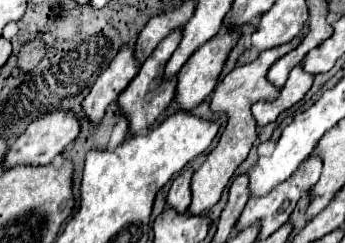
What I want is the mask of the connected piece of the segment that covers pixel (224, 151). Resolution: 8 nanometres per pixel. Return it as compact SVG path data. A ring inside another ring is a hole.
M302 33L296 35L290 43L282 45L282 47L272 47L270 51L262 51L262 55L258 55L256 59L252 59L250 63L242 63L238 67L234 67L214 89L212 93L212 101L210 101L210 109L214 113L222 113L228 115L228 125L222 131L222 137L218 141L218 145L210 151L208 159L202 163L202 167L194 173L192 177L192 203L188 213L198 215L208 211L212 205L216 205L222 197L224 187L228 185L228 181L232 179L236 167L248 157L248 151L252 149L252 145L256 143L258 135L256 135L256 119L252 117L250 107L260 101L260 99L276 99L280 95L280 89L274 87L268 79L266 73L268 69L288 51L292 51L298 43L302 41Z

